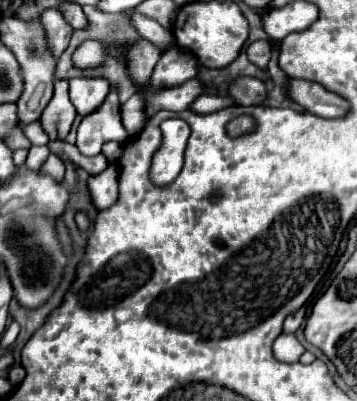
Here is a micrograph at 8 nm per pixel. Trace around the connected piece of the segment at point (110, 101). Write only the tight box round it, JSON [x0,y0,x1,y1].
[76,88,128,157]

